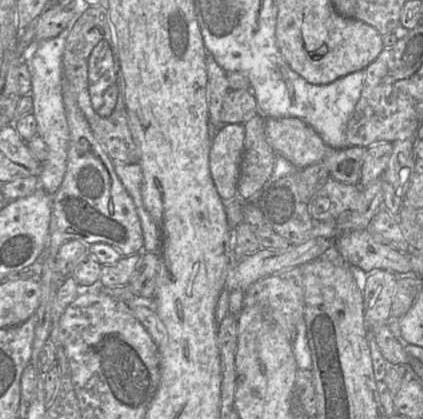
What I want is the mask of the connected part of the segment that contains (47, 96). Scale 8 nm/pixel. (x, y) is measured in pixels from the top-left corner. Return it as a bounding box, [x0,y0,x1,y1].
[24,28,71,196]

